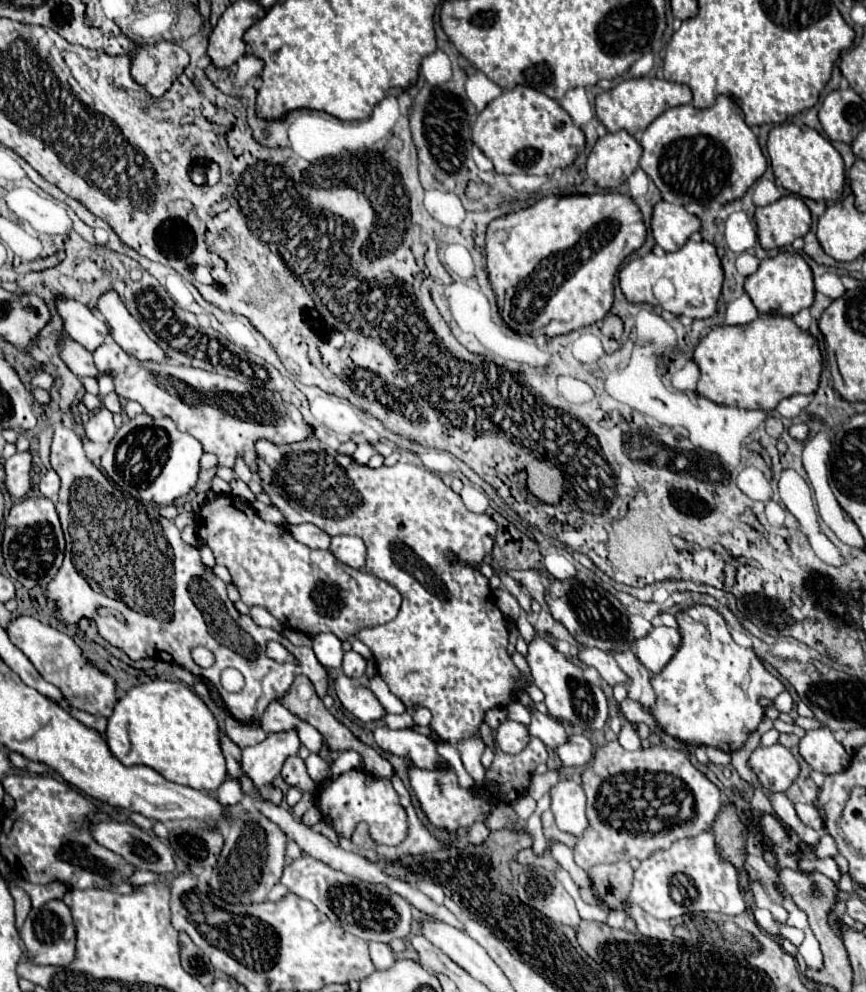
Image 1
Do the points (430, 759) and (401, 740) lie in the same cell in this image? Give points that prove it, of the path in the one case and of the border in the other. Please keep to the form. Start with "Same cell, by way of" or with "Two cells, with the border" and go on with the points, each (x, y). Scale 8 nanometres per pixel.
Same cell, by way of (415, 749)

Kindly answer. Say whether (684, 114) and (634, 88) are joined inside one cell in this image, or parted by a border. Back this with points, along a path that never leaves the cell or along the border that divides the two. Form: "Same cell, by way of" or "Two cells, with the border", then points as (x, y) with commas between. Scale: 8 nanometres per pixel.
Two cells, with the border (638, 135), (657, 119), (661, 113), (665, 113), (667, 109), (678, 107), (679, 105), (692, 104)

